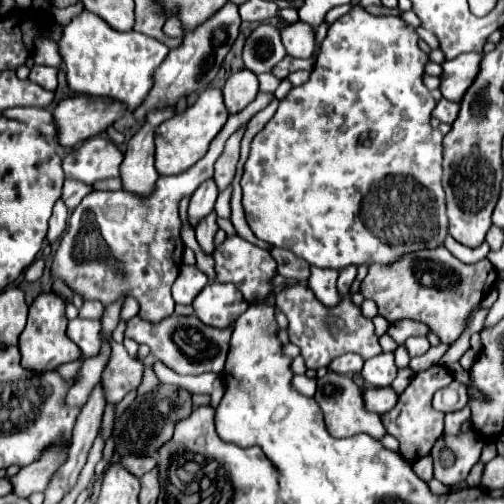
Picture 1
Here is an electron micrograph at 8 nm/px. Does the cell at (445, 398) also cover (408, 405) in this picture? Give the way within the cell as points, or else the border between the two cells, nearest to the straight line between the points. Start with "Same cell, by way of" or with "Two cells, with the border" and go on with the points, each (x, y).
Two cells, with the border (445, 414), (433, 406), (433, 396), (440, 389), (448, 387), (455, 380)

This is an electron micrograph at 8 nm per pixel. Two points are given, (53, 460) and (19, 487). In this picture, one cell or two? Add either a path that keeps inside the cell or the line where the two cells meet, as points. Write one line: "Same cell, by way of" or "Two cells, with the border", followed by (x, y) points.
Same cell, by way of (37, 473)

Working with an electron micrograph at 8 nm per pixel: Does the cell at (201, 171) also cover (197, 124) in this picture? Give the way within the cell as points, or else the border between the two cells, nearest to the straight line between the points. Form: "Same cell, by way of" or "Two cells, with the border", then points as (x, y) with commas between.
Two cells, with the border (161, 176), (179, 175), (200, 161), (208, 152), (214, 137), (220, 133), (222, 127), (226, 124), (229, 114)

